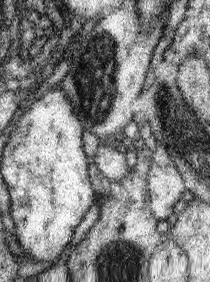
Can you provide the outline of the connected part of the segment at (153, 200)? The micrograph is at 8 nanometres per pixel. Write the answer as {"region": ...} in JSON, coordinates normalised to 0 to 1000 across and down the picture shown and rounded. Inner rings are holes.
{"region":[[[729,571],[710,582],[695,638],[719,755],[752,780],[790,780],[829,755],[833,723],[867,709],[881,645],[824,585],[767,589]]]}

